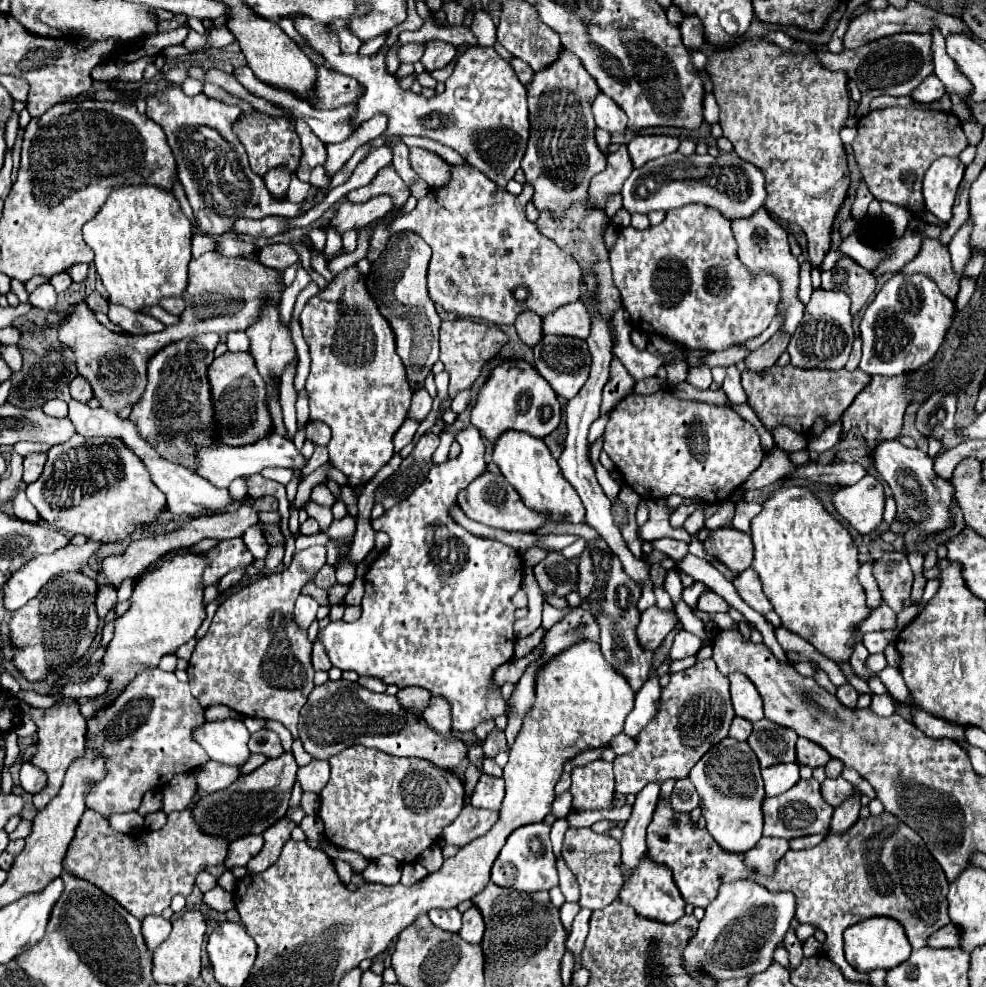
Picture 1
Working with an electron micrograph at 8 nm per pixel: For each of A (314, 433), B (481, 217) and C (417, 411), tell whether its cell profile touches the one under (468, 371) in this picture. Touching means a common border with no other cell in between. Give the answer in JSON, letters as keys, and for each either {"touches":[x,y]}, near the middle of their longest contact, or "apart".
{"A":"apart","B":{"touches":[491,324]},"C":"apart"}

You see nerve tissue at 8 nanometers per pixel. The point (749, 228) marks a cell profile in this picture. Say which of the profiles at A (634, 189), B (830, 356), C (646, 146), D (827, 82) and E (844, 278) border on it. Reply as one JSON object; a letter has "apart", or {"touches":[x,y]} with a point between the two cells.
{"A":{"touches":[748,217]},"B":{"touches":[800,320]},"C":"apart","D":{"touches":[770,212]},"E":"apart"}

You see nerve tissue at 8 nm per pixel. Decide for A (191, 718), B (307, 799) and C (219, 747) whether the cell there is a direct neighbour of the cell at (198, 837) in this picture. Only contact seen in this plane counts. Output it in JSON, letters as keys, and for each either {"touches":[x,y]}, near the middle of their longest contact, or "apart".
{"A":{"touches":[97,811]},"B":"apart","C":"apart"}

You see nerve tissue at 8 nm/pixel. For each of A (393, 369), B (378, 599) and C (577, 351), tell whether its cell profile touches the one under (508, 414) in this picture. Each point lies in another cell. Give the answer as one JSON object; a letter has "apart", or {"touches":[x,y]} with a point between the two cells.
{"A":"apart","B":{"touches":[477,428]},"C":{"touches":[547,382]}}

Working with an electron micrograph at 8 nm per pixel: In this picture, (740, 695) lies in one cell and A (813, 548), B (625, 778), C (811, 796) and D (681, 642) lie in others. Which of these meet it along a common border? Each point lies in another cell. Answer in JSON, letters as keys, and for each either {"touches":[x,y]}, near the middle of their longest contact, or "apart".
{"A":"apart","B":{"touches":[730,697]},"C":"apart","D":"apart"}

